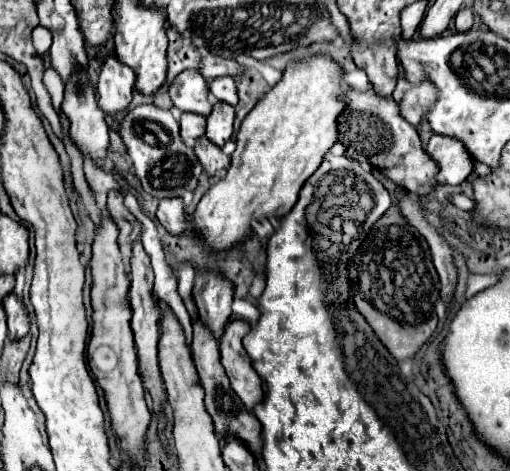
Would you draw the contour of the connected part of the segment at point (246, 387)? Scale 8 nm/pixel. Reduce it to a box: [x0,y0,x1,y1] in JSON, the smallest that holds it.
[220,320,262,412]

